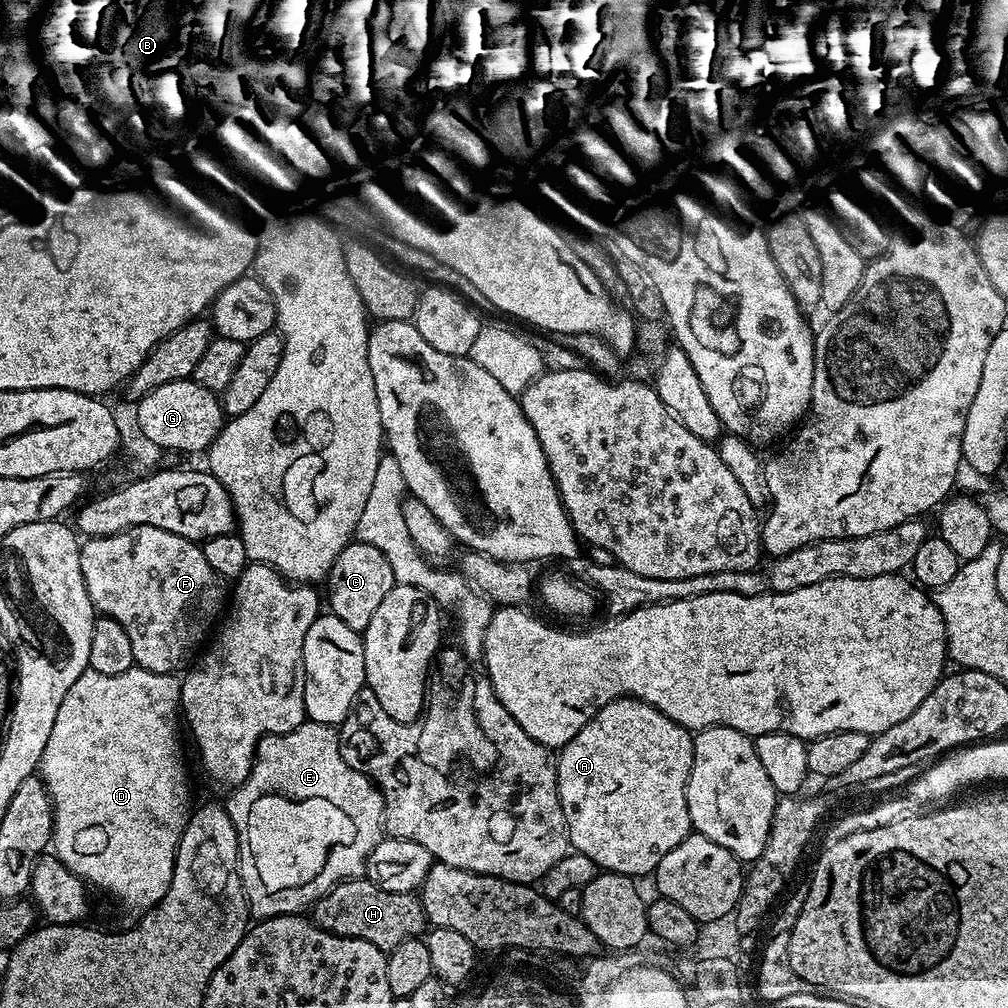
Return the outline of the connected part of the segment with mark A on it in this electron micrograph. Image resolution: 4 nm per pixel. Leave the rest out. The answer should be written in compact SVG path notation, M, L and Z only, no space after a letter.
M621 698L602 706L602 710L593 714L590 722L586 726L582 726L582 730L578 730L578 734L574 734L574 738L570 738L570 742L559 749L554 763L556 765L556 789L560 795L562 814L566 818L569 845L575 851L586 854L588 858L593 859L601 871L641 878L640 876L651 877L656 871L658 862L662 862L662 858L666 858L666 854L670 854L670 850L674 850L674 846L678 846L678 842L685 840L693 831L690 810L688 809L688 779L694 758L694 750L692 749L694 736L689 729L679 724L672 716L667 716L665 712L655 708L653 704L649 704L647 699L636 699Z

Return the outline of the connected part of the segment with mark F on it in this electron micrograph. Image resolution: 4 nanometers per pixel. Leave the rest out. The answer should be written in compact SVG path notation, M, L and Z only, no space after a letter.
M134 526L118 534L85 539L80 545L80 565L92 607L100 616L114 618L126 630L136 664L158 674L179 673L179 668L183 669L201 651L226 604L225 581L206 562L201 545L170 534L170 530L158 530L158 526Z

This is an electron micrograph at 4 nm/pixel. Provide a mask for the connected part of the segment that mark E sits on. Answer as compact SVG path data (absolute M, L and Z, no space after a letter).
M308 720L298 725L292 732L283 732L281 736L262 737L256 748L256 763L252 766L252 773L246 778L246 782L235 789L231 795L232 797L226 800L226 807L240 839L240 881L244 887L244 897L248 899L251 915L256 918L286 916L311 909L312 905L317 900L321 900L334 885L341 884L343 880L363 877L368 855L382 839L384 832L384 797L381 796L380 789L367 776L354 770L342 758L340 737L337 729L331 724L319 724Z

